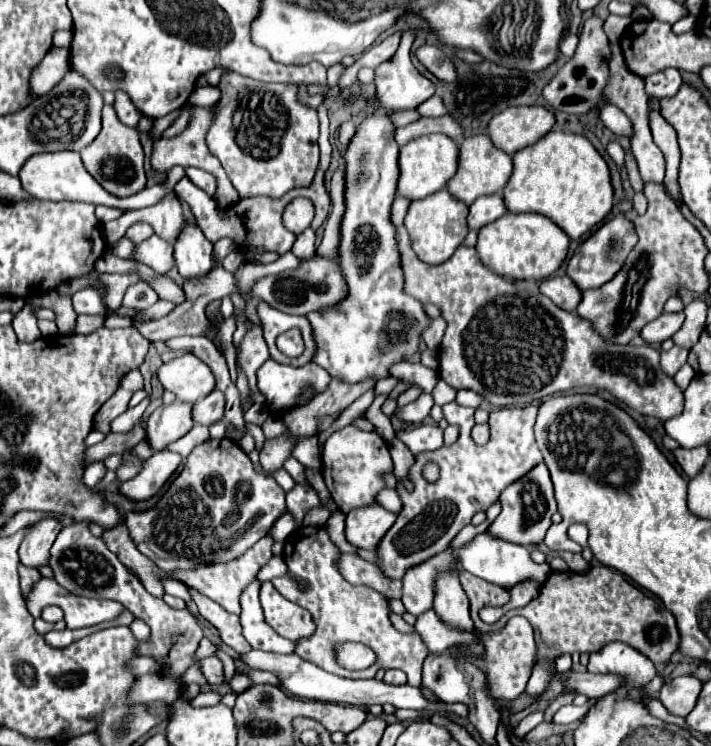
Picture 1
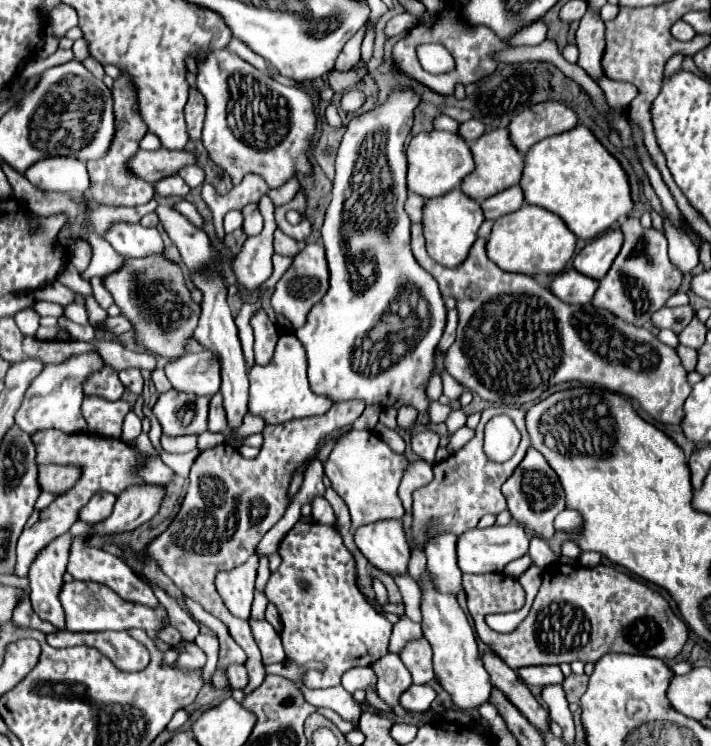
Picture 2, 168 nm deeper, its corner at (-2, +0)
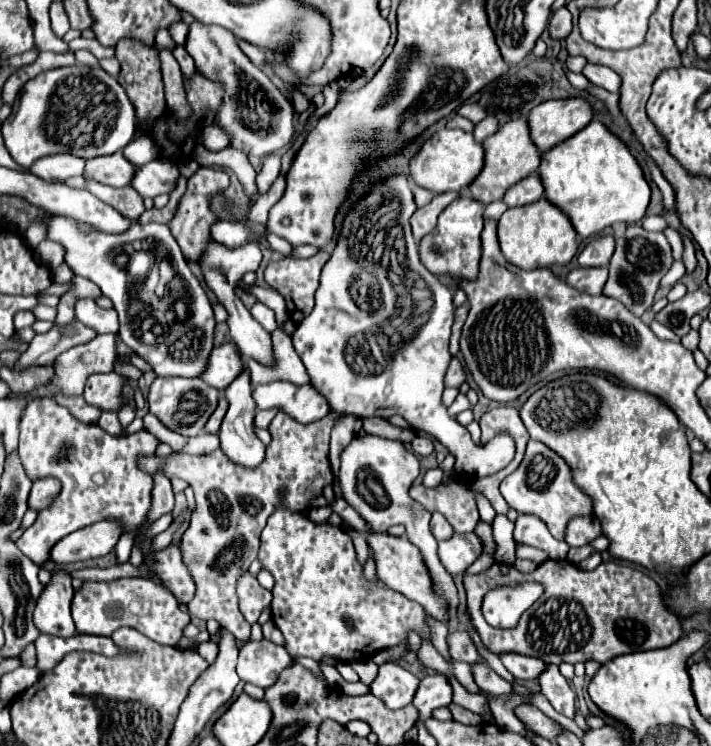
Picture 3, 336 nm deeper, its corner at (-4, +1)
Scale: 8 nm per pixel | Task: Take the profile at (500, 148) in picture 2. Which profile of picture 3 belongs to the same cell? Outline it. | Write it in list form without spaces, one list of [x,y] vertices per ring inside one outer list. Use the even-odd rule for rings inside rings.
[[[520,117],[518,121],[504,123],[494,135],[486,137],[482,147],[484,147],[484,167],[482,167],[480,175],[470,183],[468,191],[476,201],[480,201],[484,205],[502,199],[502,195],[506,193],[506,189],[510,185],[532,175],[540,165],[540,155],[538,155],[538,149],[534,147],[534,143],[530,141],[528,125],[526,125],[524,117]]]

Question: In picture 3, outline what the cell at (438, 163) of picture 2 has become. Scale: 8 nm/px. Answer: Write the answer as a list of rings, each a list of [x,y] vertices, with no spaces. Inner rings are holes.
[[[440,129],[428,141],[424,141],[420,151],[410,159],[410,179],[436,195],[446,191],[458,193],[460,189],[468,187],[474,181],[482,165],[484,165],[484,149],[480,143],[474,141],[472,133],[460,129]]]

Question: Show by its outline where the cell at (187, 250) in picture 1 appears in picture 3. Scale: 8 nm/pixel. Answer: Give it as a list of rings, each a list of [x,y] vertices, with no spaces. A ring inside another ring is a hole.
[[[244,369],[226,389],[224,389],[224,395],[230,403],[228,407],[228,413],[222,421],[222,427],[220,427],[220,449],[238,465],[244,465],[244,467],[256,467],[260,465],[260,461],[264,461],[264,443],[254,435],[254,413],[256,413],[256,405],[254,405],[254,399],[252,399],[252,383],[250,383],[250,371]]]

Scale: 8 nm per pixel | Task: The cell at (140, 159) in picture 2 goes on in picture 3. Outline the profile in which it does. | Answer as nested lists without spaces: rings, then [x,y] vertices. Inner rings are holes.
[[[122,151],[110,155],[110,157],[98,157],[94,161],[86,161],[86,177],[98,177],[104,185],[110,187],[126,187],[132,183],[136,173],[136,165],[130,163]]]

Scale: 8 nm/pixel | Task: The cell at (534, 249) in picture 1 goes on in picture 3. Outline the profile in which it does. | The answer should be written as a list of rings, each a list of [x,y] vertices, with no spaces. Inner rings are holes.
[[[544,197],[526,207],[506,209],[498,221],[498,241],[506,261],[520,269],[566,265],[578,251],[578,235],[574,233],[570,219]]]

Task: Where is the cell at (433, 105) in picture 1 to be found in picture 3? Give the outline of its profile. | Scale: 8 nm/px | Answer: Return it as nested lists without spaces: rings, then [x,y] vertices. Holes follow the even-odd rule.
[[[464,103],[464,105],[458,109],[458,115],[470,119],[472,123],[478,123],[478,121],[482,121],[482,119],[486,117],[484,109],[482,109],[480,105],[476,105],[476,103]]]

